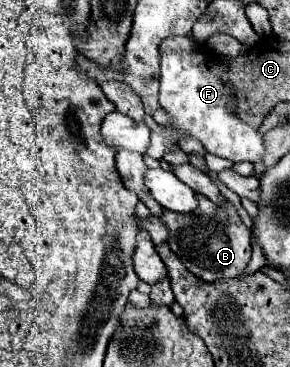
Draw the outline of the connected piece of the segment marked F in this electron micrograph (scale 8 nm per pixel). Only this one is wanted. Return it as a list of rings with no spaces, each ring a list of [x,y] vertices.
[[[167,51],[161,55],[161,73],[159,103],[171,115],[173,127],[177,129],[177,139],[159,137],[159,133],[151,133],[151,145],[147,147],[147,155],[153,159],[161,159],[167,151],[177,147],[181,137],[195,137],[203,143],[209,153],[225,157],[233,163],[237,161],[259,161],[265,153],[263,137],[257,129],[249,127],[245,121],[237,117],[237,113],[229,107],[229,95],[233,95],[229,83],[229,71],[219,61],[211,61],[207,65],[205,51],[193,53],[177,53]]]

